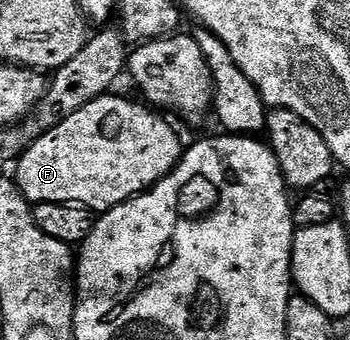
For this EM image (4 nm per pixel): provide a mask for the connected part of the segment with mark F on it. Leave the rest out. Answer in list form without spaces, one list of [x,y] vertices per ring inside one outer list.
[[[114,94],[101,95],[78,108],[62,124],[44,133],[23,151],[16,163],[16,182],[19,191],[31,205],[68,203],[88,207],[94,213],[105,213],[116,205],[127,203],[143,191],[150,190],[177,167],[184,154],[184,142],[174,132],[173,125],[161,119],[158,116],[161,114],[145,102],[133,103],[130,99],[121,99]]]

